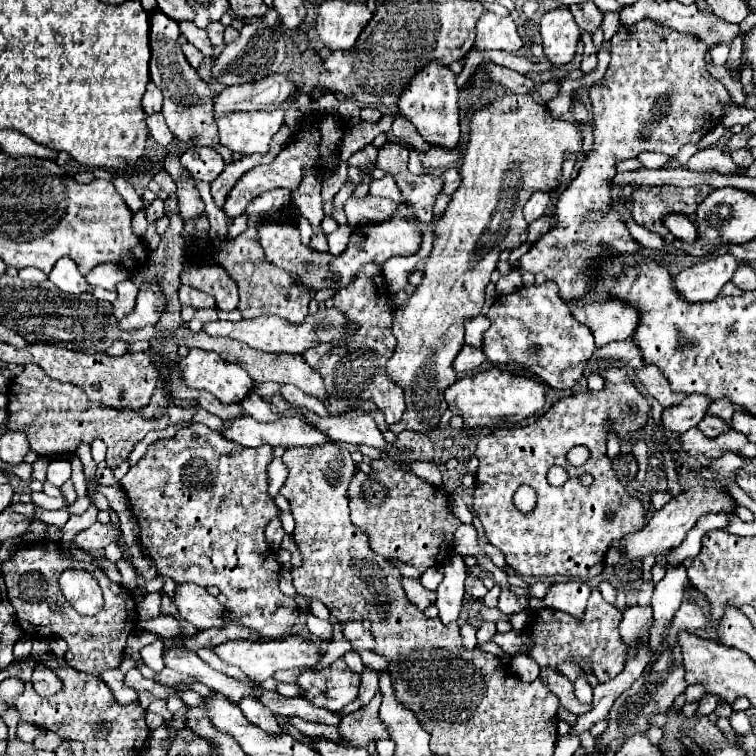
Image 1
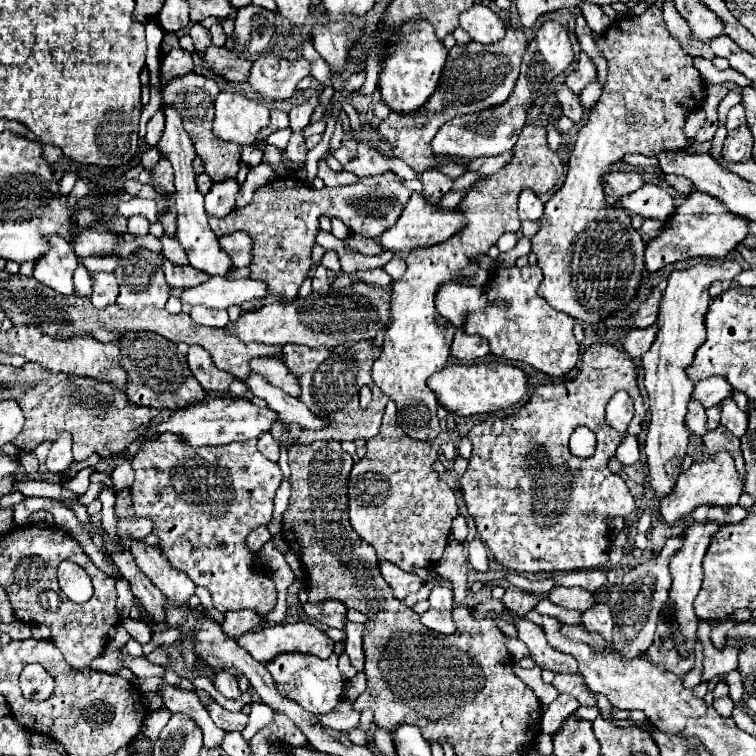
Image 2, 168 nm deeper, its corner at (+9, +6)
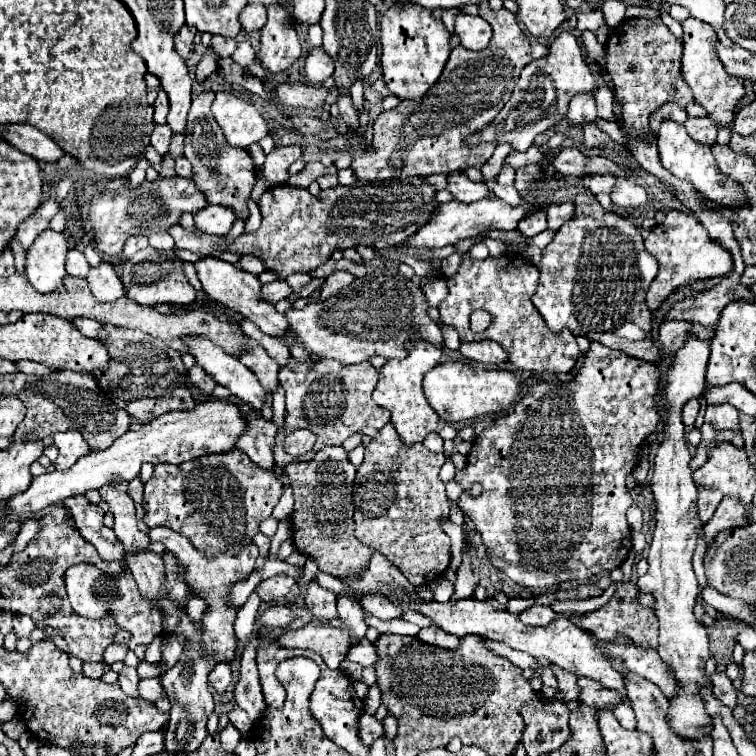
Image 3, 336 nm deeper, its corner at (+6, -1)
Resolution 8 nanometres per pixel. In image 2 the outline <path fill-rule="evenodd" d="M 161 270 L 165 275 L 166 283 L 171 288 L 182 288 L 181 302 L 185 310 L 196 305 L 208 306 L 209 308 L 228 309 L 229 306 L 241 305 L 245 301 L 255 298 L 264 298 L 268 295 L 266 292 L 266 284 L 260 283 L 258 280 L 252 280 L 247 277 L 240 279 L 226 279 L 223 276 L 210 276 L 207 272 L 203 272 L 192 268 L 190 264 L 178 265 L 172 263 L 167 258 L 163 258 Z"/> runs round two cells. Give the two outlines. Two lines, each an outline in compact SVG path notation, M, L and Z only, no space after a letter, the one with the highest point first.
M163 258L161 270L165 275L166 283L171 288L190 288L203 284L209 280L211 276L207 272L203 272L192 268L190 264L178 265L172 263L167 258Z
M211 276L203 284L181 290L181 302L185 310L196 305L209 308L228 309L241 305L245 301L264 298L268 295L266 284L247 277L226 279L223 276Z

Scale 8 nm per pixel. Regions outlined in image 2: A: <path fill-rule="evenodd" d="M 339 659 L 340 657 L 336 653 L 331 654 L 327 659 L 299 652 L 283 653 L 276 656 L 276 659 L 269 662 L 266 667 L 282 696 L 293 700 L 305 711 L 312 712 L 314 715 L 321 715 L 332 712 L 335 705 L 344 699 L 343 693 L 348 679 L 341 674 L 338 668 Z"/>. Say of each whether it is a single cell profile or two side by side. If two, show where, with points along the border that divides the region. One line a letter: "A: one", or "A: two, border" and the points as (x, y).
A: one

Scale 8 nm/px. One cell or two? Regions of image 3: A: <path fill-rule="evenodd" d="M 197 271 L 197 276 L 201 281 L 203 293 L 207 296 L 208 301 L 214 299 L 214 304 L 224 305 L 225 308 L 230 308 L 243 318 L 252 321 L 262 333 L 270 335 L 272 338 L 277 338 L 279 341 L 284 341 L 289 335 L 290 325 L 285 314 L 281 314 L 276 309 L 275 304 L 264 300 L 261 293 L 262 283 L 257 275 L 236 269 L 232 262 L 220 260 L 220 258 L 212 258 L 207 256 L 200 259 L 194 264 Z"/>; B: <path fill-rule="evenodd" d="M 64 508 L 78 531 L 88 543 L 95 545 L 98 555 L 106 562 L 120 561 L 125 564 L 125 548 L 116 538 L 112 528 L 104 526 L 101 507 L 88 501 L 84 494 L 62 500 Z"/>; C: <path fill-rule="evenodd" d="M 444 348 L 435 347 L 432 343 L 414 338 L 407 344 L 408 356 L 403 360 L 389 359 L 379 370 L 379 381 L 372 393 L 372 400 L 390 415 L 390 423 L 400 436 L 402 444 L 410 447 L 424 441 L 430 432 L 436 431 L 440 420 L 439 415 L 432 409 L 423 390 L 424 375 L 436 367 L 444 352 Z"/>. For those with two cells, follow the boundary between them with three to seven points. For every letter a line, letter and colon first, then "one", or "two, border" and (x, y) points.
A: one
B: one
C: one

